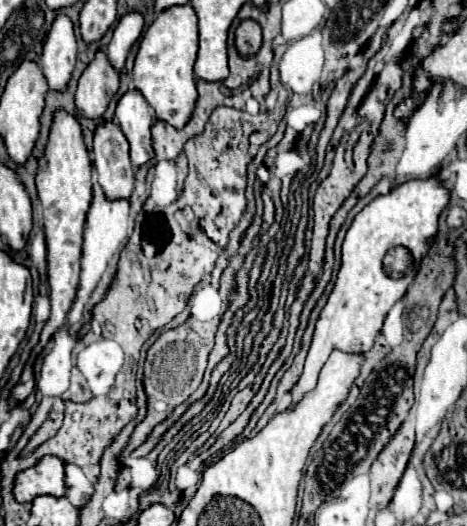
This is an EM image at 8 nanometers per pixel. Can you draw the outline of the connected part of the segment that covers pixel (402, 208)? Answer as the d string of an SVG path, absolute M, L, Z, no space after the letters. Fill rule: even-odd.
M431 175L427 179L405 181L393 187L389 193L377 195L355 215L343 241L343 263L337 283L319 315L303 375L291 391L293 403L297 403L305 391L311 391L317 385L317 375L333 349L367 353L373 347L389 309L405 295L409 283L413 281L413 275L403 279L387 277L383 273L385 253L397 245L403 245L413 253L417 263L417 259L429 251L431 241L437 235L437 219L447 207L449 197L451 191L441 185L439 175Z

